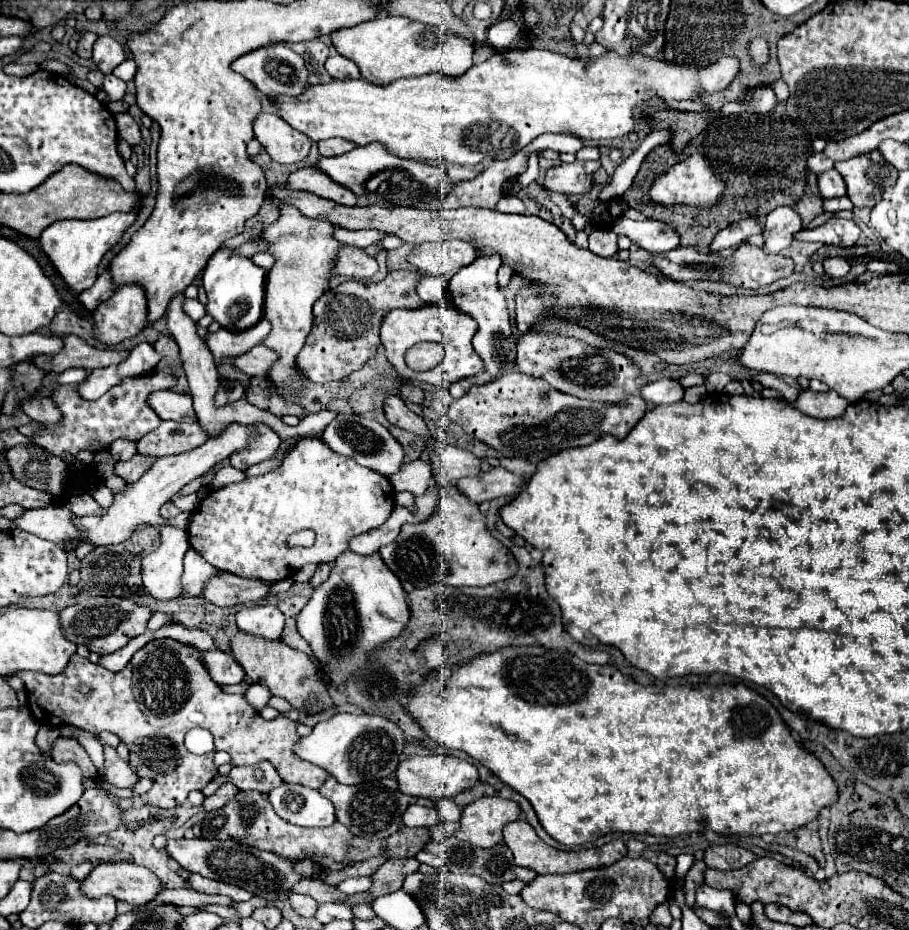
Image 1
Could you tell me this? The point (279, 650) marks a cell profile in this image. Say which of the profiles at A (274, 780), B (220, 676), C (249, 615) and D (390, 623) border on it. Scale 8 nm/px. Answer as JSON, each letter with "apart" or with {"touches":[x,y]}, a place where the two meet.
{"A":"apart","B":{"touches":[239,663]},"C":{"touches":[258,635]},"D":{"touches":[318,674]}}

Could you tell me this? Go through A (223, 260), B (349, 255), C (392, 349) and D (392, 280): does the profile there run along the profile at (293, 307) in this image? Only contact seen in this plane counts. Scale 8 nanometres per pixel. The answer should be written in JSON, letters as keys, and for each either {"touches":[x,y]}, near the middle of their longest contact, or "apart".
{"A":{"touches":[264,293]},"B":{"touches":[337,260]},"C":"apart","D":{"touches":[308,333]}}

